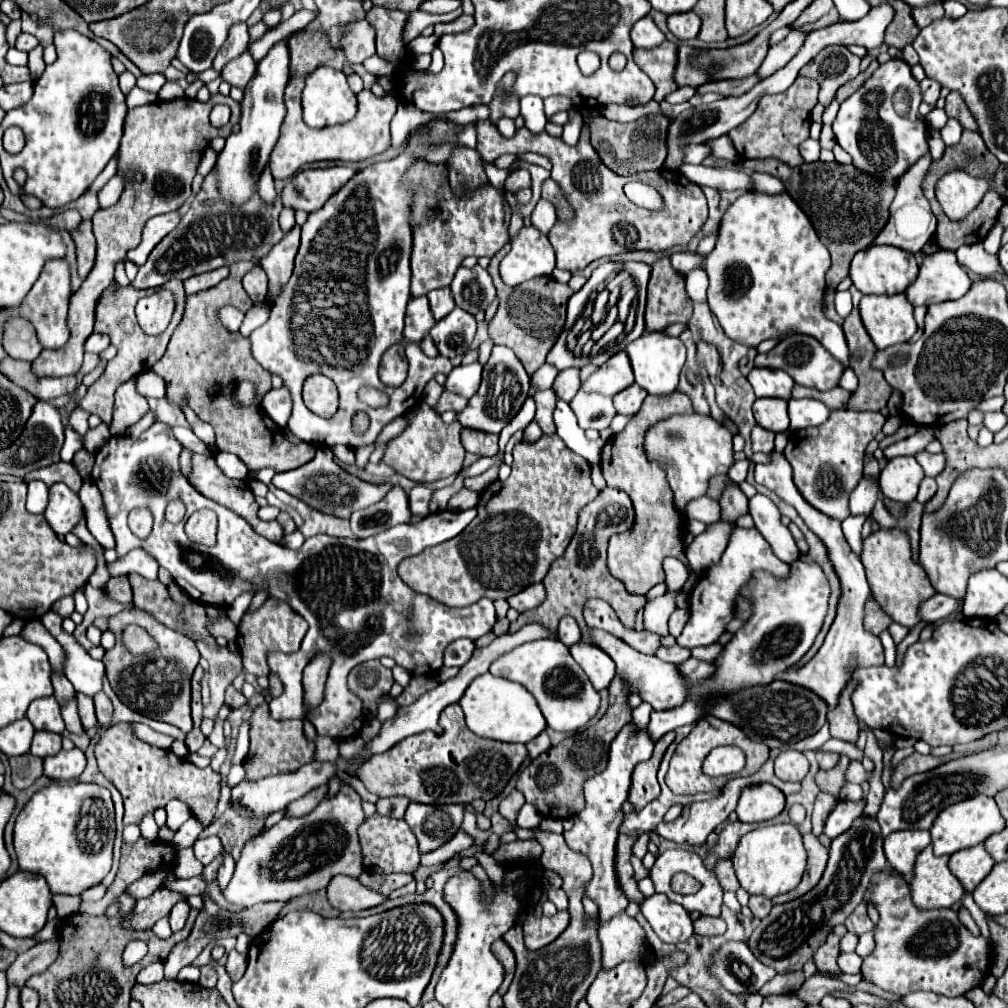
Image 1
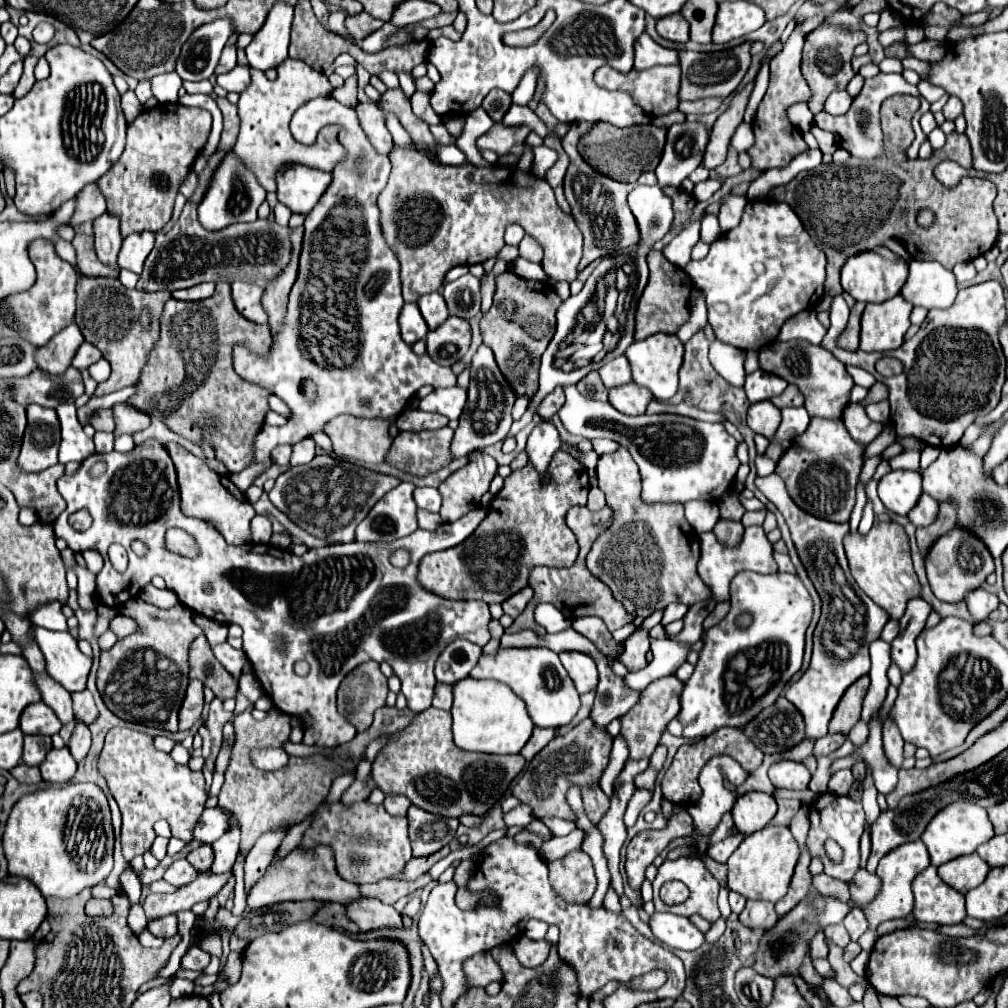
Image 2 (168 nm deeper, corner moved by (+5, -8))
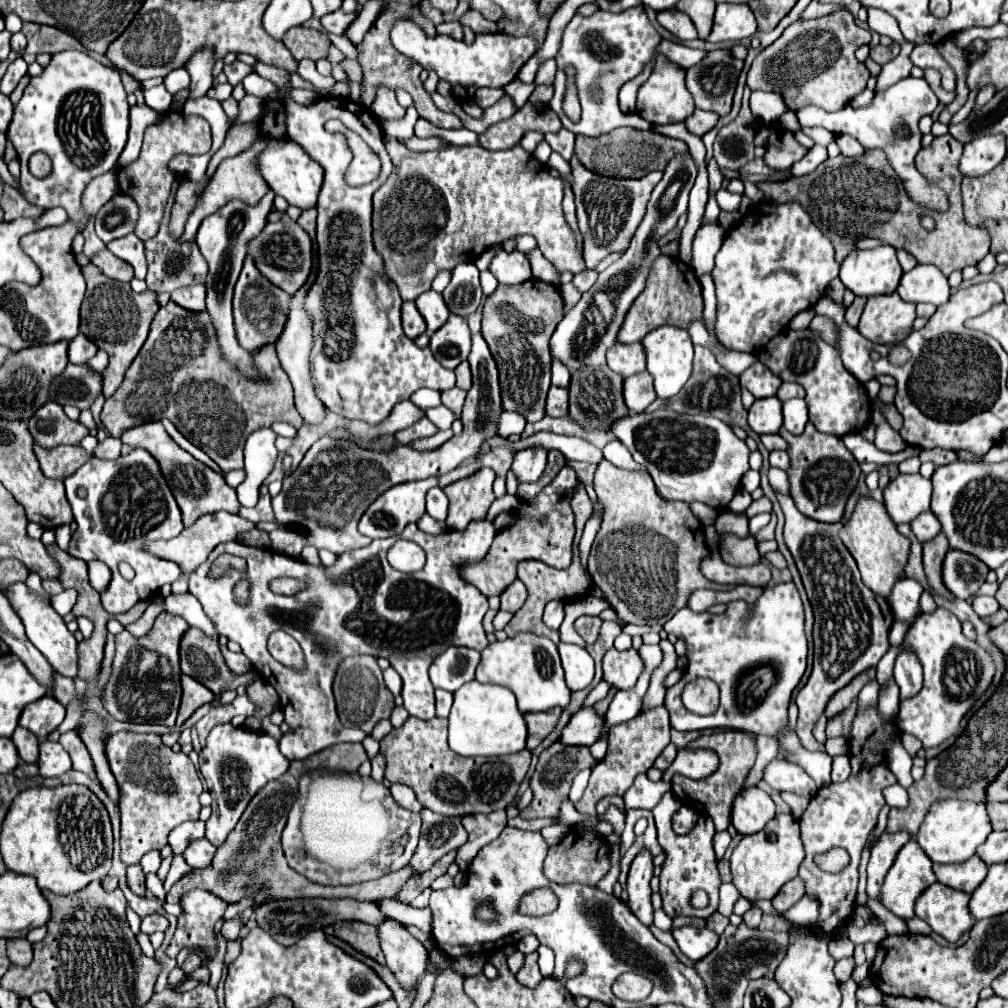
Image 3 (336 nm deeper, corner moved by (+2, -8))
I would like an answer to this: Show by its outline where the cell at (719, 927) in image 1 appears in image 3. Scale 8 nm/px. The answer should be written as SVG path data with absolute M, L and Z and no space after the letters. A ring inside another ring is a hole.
M718 911L712 915L712 917L708 917L706 919L706 927L708 929L712 929L714 933L724 933L724 929L726 929L726 925L728 925L728 917L724 917L724 915L720 915Z

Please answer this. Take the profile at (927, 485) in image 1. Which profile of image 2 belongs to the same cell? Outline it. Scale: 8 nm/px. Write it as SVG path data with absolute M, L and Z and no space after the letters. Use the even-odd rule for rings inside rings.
M923 493L917 501L917 505L909 511L909 519L915 527L925 527L929 523L933 523L933 519L937 517L937 501L933 497L929 497L927 493Z

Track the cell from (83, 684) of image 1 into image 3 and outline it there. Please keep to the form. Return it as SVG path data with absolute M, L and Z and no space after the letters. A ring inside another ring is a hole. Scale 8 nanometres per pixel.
M16 583L12 585L12 589L8 589L6 593L12 609L16 609L16 615L22 619L24 627L26 627L26 635L28 639L34 643L34 647L48 659L48 663L58 671L64 673L66 677L76 679L76 671L78 671L78 655L76 655L76 645L78 641L74 639L74 635L66 629L66 623L63 618L56 613L49 601L42 599L40 595L36 595L34 591L30 591L26 587L26 583Z

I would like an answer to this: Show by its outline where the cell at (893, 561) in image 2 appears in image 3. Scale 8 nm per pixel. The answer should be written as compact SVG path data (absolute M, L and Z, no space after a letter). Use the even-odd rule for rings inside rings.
M860 497L852 517L840 529L840 539L856 559L864 585L876 595L888 597L896 583L896 577L904 571L904 565L908 561L910 541L898 533L896 525L892 525L884 505L874 501L872 497Z

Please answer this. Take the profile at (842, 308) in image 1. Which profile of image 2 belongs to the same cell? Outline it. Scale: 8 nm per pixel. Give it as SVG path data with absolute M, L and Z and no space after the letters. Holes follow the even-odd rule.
M987 281L961 289L949 309L931 309L913 339L905 341L899 349L885 353L903 361L905 369L897 377L883 379L875 371L875 361L883 357L881 353L843 351L837 347L837 337L849 319L849 307L841 295L833 299L829 313L831 327L821 345L841 363L857 365L887 385L889 403L895 407L891 423L899 437L913 435L927 445L947 449L959 443L963 431L975 417L997 407L1001 387L1005 383L1005 355L999 343L999 329L1007 321L1003 287L999 281Z

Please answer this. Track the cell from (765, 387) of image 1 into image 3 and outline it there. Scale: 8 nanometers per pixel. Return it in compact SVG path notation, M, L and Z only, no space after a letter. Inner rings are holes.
M756 361L754 365L750 365L742 375L738 375L740 385L744 389L748 389L756 399L764 399L764 397L772 397L778 387L782 385L780 377L776 377L766 365L762 365L760 361Z

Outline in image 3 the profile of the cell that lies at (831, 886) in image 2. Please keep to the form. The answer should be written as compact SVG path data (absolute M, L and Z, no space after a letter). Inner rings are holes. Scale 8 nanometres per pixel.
M835 937L830 941L828 949L835 961L839 961L842 958L853 956L855 945L848 938Z

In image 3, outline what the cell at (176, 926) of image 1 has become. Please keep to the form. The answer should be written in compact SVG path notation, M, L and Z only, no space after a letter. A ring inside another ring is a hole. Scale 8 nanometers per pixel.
M148 915L142 919L142 933L150 935L156 931L166 931L168 929L168 921L162 915Z

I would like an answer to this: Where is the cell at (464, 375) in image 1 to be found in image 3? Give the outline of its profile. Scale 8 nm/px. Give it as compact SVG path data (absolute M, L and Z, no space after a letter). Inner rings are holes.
M444 405L434 407L434 409L428 409L428 411L426 411L426 417L428 417L436 427L438 427L438 431L450 429L452 421L456 419L456 417L454 417L454 413L452 413L448 407L444 407Z

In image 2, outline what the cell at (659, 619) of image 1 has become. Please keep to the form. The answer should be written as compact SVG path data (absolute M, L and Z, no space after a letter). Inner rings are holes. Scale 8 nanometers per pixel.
M637 627L627 639L625 639L625 651L621 655L621 661L629 667L629 671L643 669L647 665L647 655L649 651L649 629Z

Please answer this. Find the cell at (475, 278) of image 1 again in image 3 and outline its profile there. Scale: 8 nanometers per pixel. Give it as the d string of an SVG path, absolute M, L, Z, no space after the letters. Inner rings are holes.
M460 263L452 269L450 283L442 291L444 303L450 313L468 317L480 305L482 289L478 279L478 269L474 263Z

